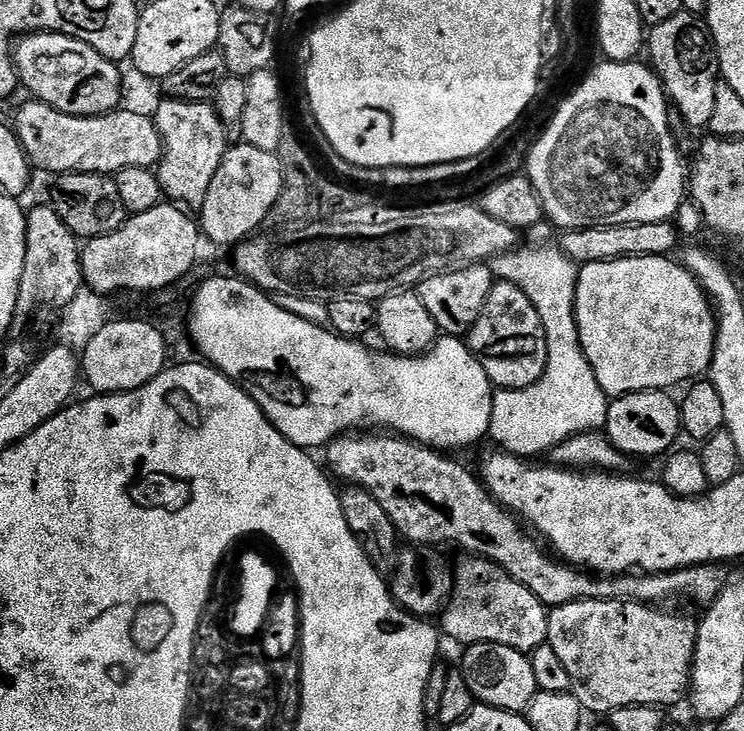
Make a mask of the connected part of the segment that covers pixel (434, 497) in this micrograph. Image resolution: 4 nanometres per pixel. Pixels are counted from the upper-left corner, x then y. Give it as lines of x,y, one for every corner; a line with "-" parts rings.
360,430
355,434
345,434
336,437
331,444
327,445
326,453
328,452
328,464
326,468
329,473
337,481
344,480
345,485
352,485
354,487
361,487
362,490
368,491
378,500
378,503
386,514
389,515
390,522
396,527
397,532
409,545
412,546
440,546
436,544
453,544
456,548
461,548
461,553
471,554
481,560
489,560
498,565
502,570
506,570
506,574
510,574
510,578
514,578
518,582
522,582
522,586
526,586
526,590
530,590
530,594
534,594
534,598
538,598
549,609
557,608
563,604
569,604
570,602
578,602
579,600
636,600
640,604
650,604
653,606
663,605
663,600
693,600
696,604
701,606
707,606
715,602
715,600
722,594
724,585
726,583
726,575
719,563
713,562
711,564
695,564
692,568
680,568
676,572
654,572
651,574
621,574
619,576
610,576
607,578
597,578
595,575
589,574
587,571
574,568
570,564
565,564
563,560
557,558
555,555
549,554
538,543
537,537
533,535
531,531
517,517
513,516
508,509
503,508
502,505
494,499
489,493
487,488
484,487
479,475
475,471
472,472
464,464
459,464
456,460
451,460
451,455
445,454
443,451
427,448
424,444
419,444
417,440
410,440
407,436
401,436
399,434
381,434
376,430

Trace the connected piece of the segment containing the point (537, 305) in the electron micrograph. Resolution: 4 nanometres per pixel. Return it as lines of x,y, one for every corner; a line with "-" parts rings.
544,244
541,248
520,248
513,247
511,250
505,250
492,257
490,267
493,277
510,282
514,286
518,286
518,290
522,290
526,294
526,298
530,298
530,302
534,302
534,310
538,310
538,318
542,318
542,326
546,330
546,338
548,339
548,361
546,362
546,370
542,374
542,378
537,384
531,384
529,388
513,388
511,390
500,390
492,397
492,413
490,414
490,426
488,427
488,436
490,440
496,443
497,449
503,450
510,456
518,456
521,458
540,458
543,454
551,453
554,446
558,446
566,438
577,436
579,432
595,432
603,429
606,418
608,417
608,405
610,397
602,390
602,386
598,386
598,382
594,378
594,370
590,366
590,362
586,362
586,354
582,350
582,342
578,338
578,322
576,321
576,277
578,275
578,265
568,256
560,251
559,247

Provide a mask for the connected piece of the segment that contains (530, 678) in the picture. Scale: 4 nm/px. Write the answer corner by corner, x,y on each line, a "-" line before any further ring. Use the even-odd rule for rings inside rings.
470,644
463,649
462,671
466,686
479,703
489,704
503,712
527,713
538,691
534,682
534,666
525,653
501,644

